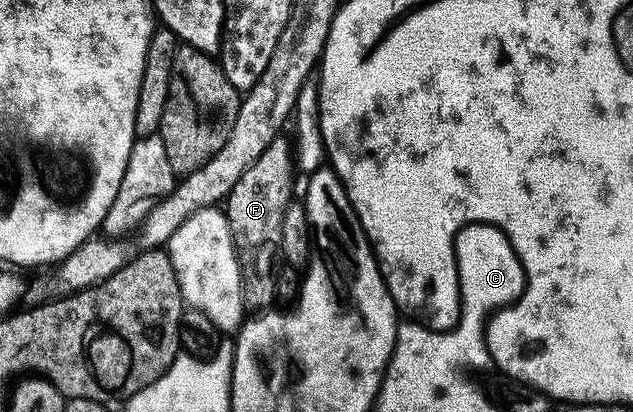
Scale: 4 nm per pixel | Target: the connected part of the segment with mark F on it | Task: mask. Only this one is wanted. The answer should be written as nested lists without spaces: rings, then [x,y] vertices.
[[[281,136],[272,138],[267,148],[249,163],[223,206],[241,273],[241,299],[249,312],[268,311],[272,307],[269,305],[279,298],[277,262],[281,258],[283,216],[291,201],[289,192],[293,188],[293,172],[295,174],[294,161],[289,160],[289,146],[283,139]]]

